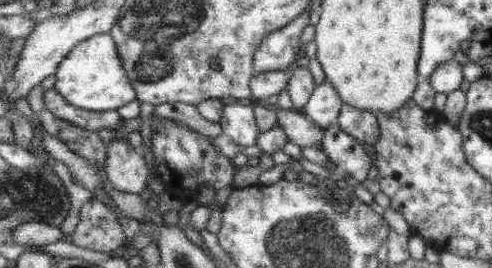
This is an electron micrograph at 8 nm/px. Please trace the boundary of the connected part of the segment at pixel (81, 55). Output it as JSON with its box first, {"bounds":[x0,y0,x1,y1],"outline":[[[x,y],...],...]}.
{"bounds":[53,33,138,111],"outline":[[[111,33],[94,35],[76,45],[56,73],[53,87],[72,105],[92,111],[119,110],[131,101],[138,100],[138,92],[132,85],[124,62],[119,55],[119,46]]]}

